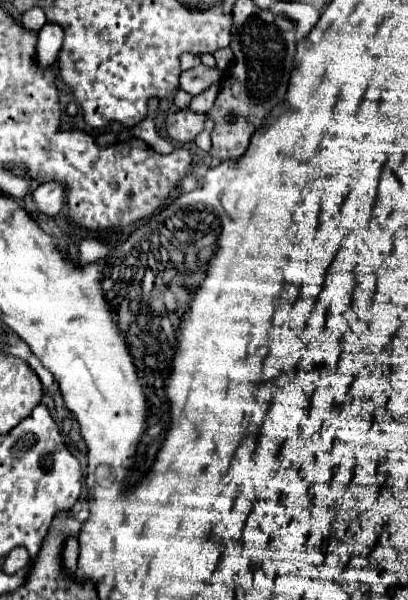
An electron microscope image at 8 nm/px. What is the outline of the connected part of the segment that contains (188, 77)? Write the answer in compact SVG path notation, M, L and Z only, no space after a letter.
M199 65L181 73L181 89L187 91L189 95L199 95L219 79L221 79L219 69L209 69L205 65Z

